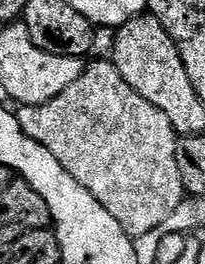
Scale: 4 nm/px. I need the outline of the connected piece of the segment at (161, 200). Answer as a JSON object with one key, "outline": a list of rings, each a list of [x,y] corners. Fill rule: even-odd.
{"outline":[[[107,59],[95,61],[84,68],[81,79],[65,87],[57,99],[49,99],[44,105],[25,105],[18,110],[21,131],[37,143],[41,143],[121,223],[121,227],[131,238],[137,238],[164,222],[171,209],[184,199],[185,190],[181,183],[181,171],[177,171],[177,143],[179,137],[175,128],[165,119],[149,99],[141,99],[117,71],[117,67]]]}

